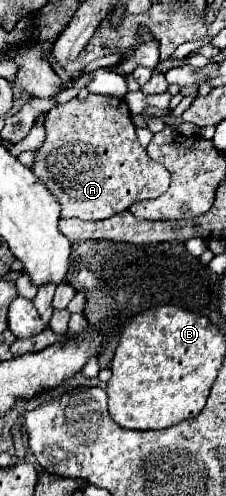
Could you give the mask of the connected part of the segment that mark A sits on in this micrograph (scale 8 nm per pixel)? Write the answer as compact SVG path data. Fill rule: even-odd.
M89 94L87 100L69 100L67 104L59 104L45 116L47 140L35 152L37 162L33 166L35 174L45 182L49 192L61 202L63 218L79 218L79 220L105 220L115 216L117 212L125 212L131 204L157 198L165 194L169 188L169 172L165 166L157 164L149 158L145 148L137 142L135 126L129 114L129 108L123 98Z

